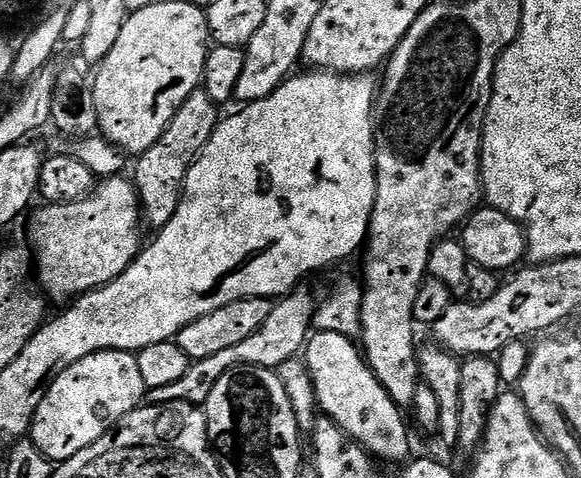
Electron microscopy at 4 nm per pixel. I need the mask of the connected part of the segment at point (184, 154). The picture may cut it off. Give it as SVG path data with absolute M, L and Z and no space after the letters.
M203 87L196 89L186 99L186 103L178 107L174 119L170 119L166 131L154 143L154 147L150 147L144 154L135 158L136 196L140 198L143 220L147 228L149 225L152 231L159 231L162 227L166 227L166 223L170 223L170 219L174 219L174 211L178 211L178 203L184 196L186 175L190 171L192 162L196 160L202 147L206 147L210 135L216 129L218 120L216 113L218 107L212 102L210 95L206 95Z

